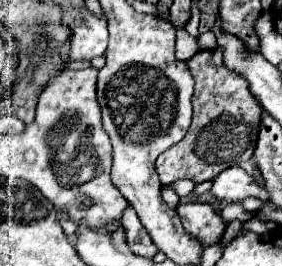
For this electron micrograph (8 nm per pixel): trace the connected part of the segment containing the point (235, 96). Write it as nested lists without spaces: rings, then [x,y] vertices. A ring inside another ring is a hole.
[[[197,51],[187,61],[187,67],[195,79],[193,123],[183,141],[159,155],[157,173],[161,185],[169,185],[179,179],[191,179],[195,183],[209,181],[219,171],[251,159],[257,143],[261,107],[251,95],[247,81],[223,67],[223,51]]]

